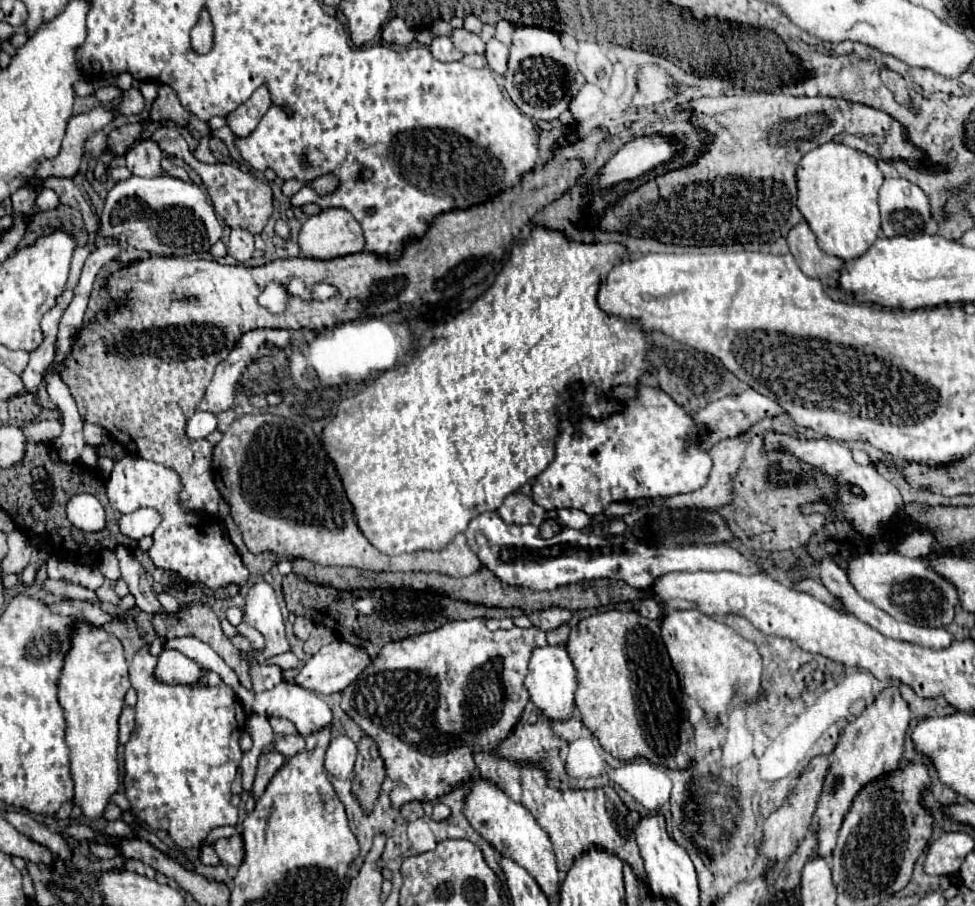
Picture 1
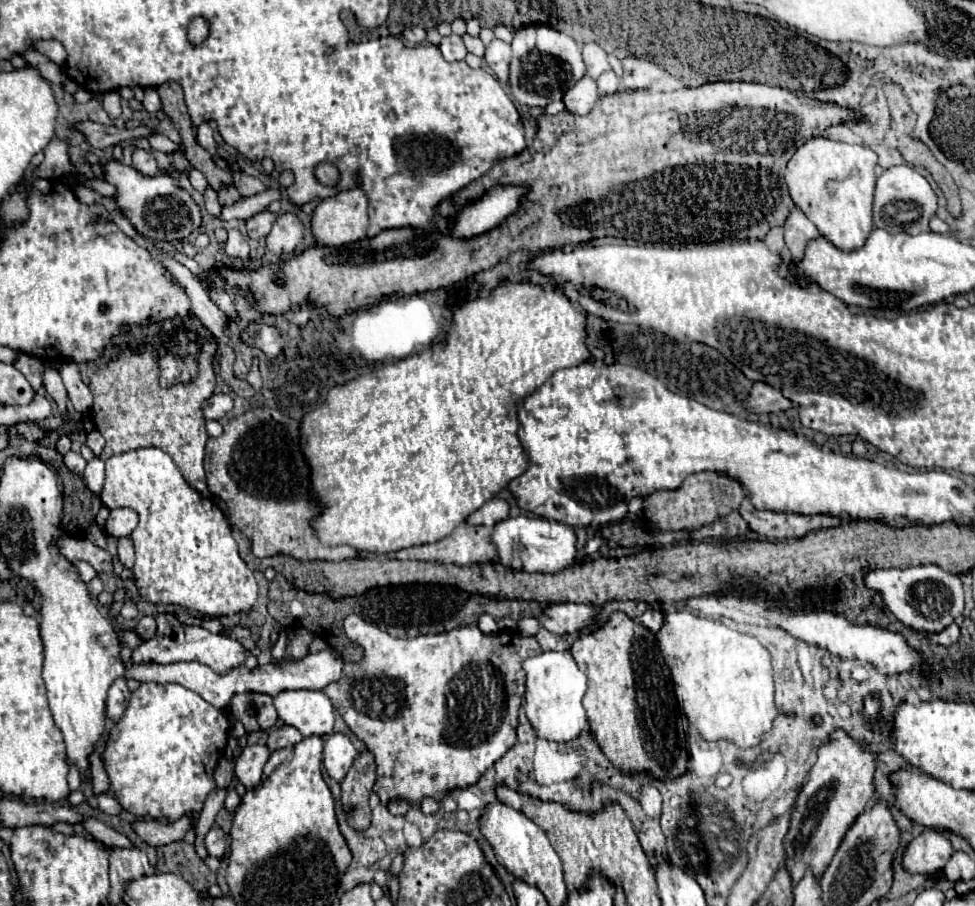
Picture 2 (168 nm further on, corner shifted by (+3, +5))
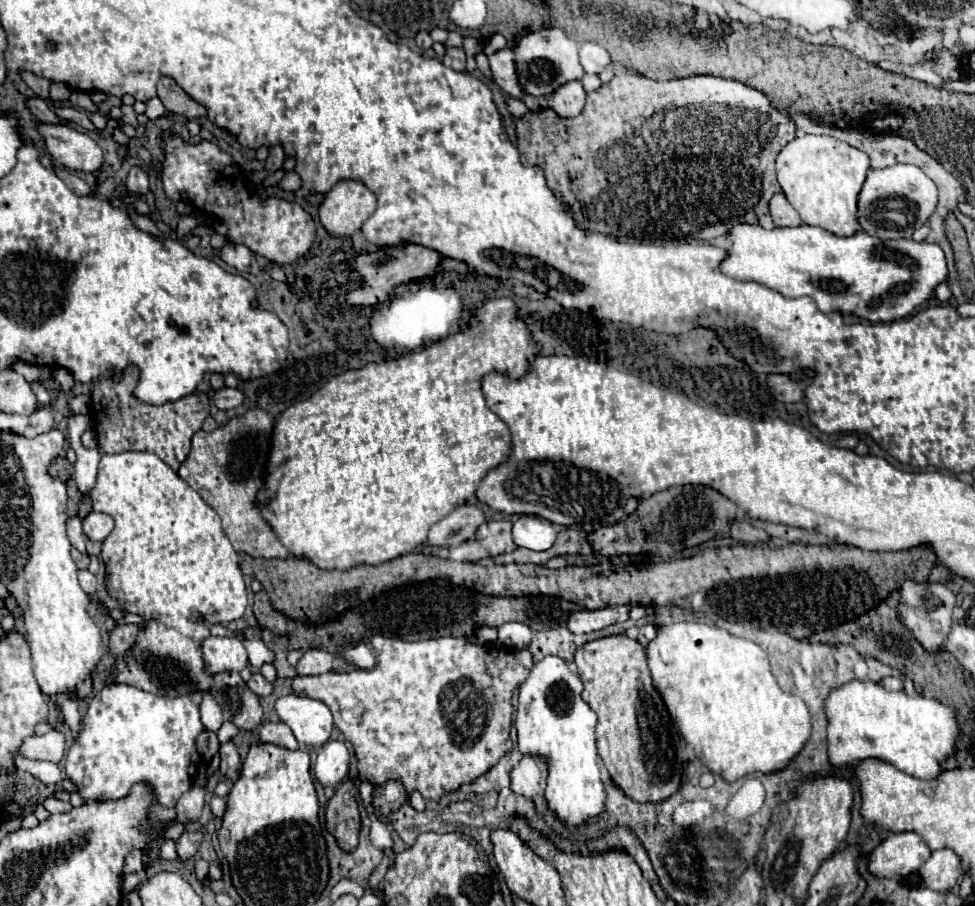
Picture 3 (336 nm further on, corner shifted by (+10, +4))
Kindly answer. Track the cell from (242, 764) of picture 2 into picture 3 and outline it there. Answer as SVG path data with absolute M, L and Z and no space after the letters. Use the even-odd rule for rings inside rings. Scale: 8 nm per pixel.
M223 742L219 748L219 756L221 756L221 772L229 780L235 780L241 768L241 756L239 756L237 746L233 742Z

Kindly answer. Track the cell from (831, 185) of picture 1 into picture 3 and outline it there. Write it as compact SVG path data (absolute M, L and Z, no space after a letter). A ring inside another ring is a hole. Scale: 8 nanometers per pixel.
M805 134L805 136L793 138L777 154L775 168L777 168L777 178L779 178L781 190L785 192L787 200L793 204L793 208L799 212L799 216L805 224L825 228L837 236L853 236L859 230L859 222L857 222L855 212L857 212L857 196L861 192L861 186L865 182L865 174L869 170L869 156L865 152L849 146L847 142L835 140L831 136Z

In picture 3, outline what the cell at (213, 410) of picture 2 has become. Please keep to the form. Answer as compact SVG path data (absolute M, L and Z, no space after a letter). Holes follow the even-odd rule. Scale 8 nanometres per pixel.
M223 387L221 390L215 392L213 396L213 402L219 410L229 410L229 408L235 408L245 400L243 392L239 388Z

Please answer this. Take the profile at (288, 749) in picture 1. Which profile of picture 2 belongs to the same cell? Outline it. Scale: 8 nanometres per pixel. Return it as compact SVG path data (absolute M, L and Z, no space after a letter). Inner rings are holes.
M282 725L282 727L274 727L270 731L266 745L270 751L276 751L276 749L284 749L284 747L294 747L300 741L302 741L302 733L296 727Z

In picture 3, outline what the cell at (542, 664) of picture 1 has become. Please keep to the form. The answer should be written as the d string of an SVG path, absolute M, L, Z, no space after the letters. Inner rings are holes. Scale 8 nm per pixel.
M545 656L521 684L515 718L519 752L547 760L545 800L569 828L581 828L605 810L605 782L595 744L597 714L583 702L581 692L579 676L571 674L559 656Z

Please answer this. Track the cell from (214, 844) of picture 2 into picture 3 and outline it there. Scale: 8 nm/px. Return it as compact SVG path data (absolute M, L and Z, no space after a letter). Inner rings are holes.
M193 830L193 832L183 832L177 840L175 840L175 848L177 848L177 856L179 860L189 860L195 856L195 852L199 850L199 844L201 844L203 836L201 832Z

